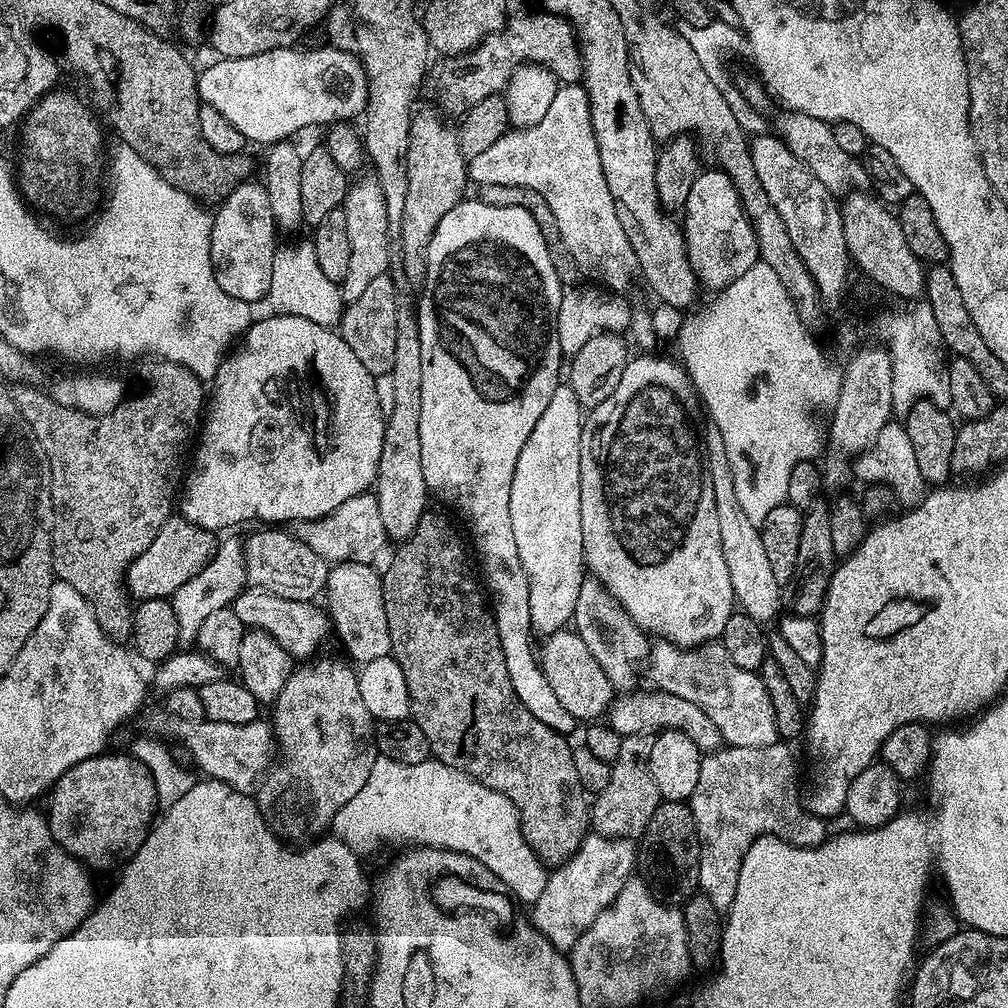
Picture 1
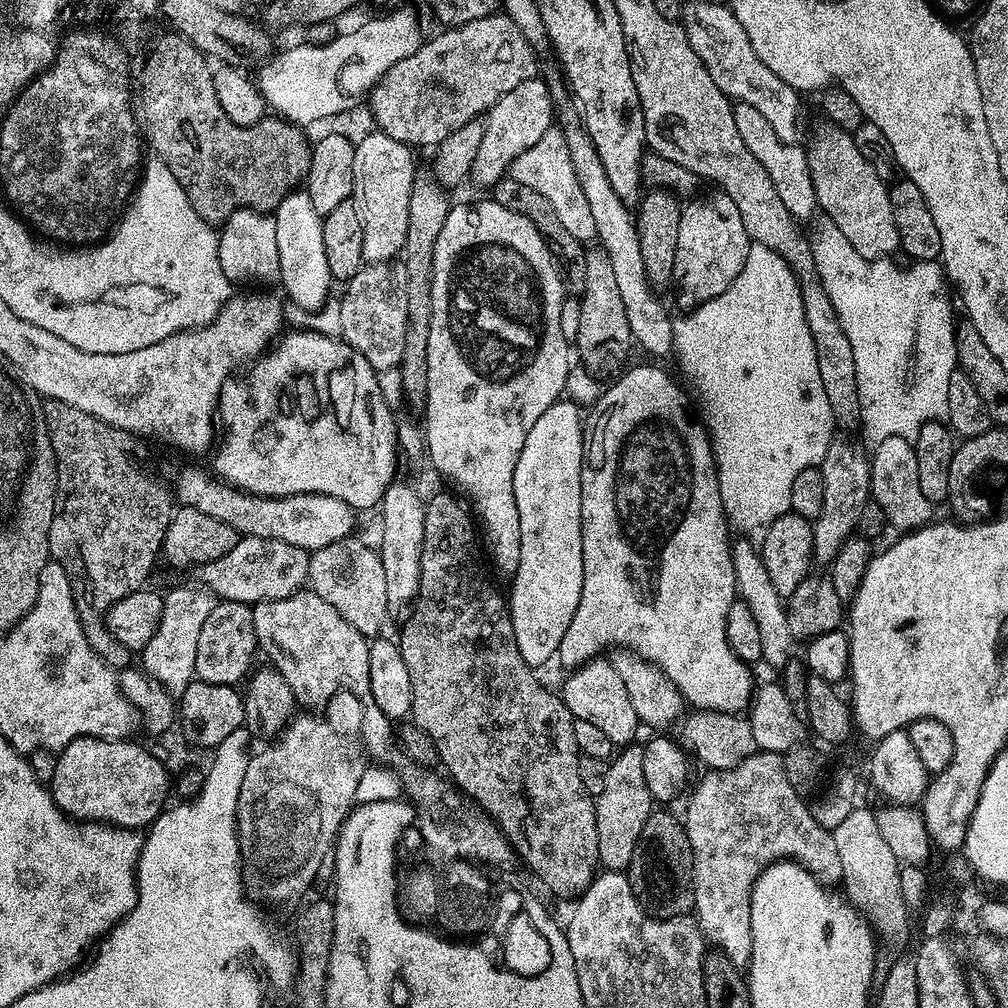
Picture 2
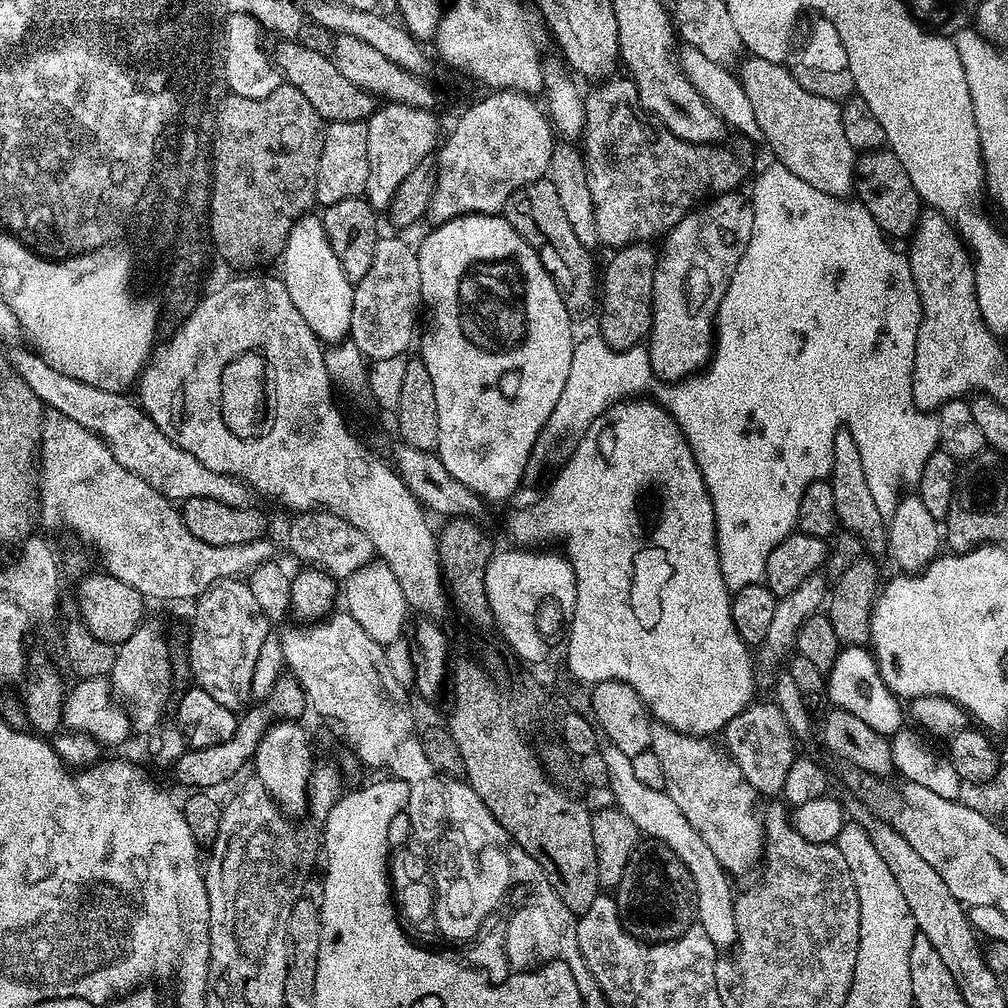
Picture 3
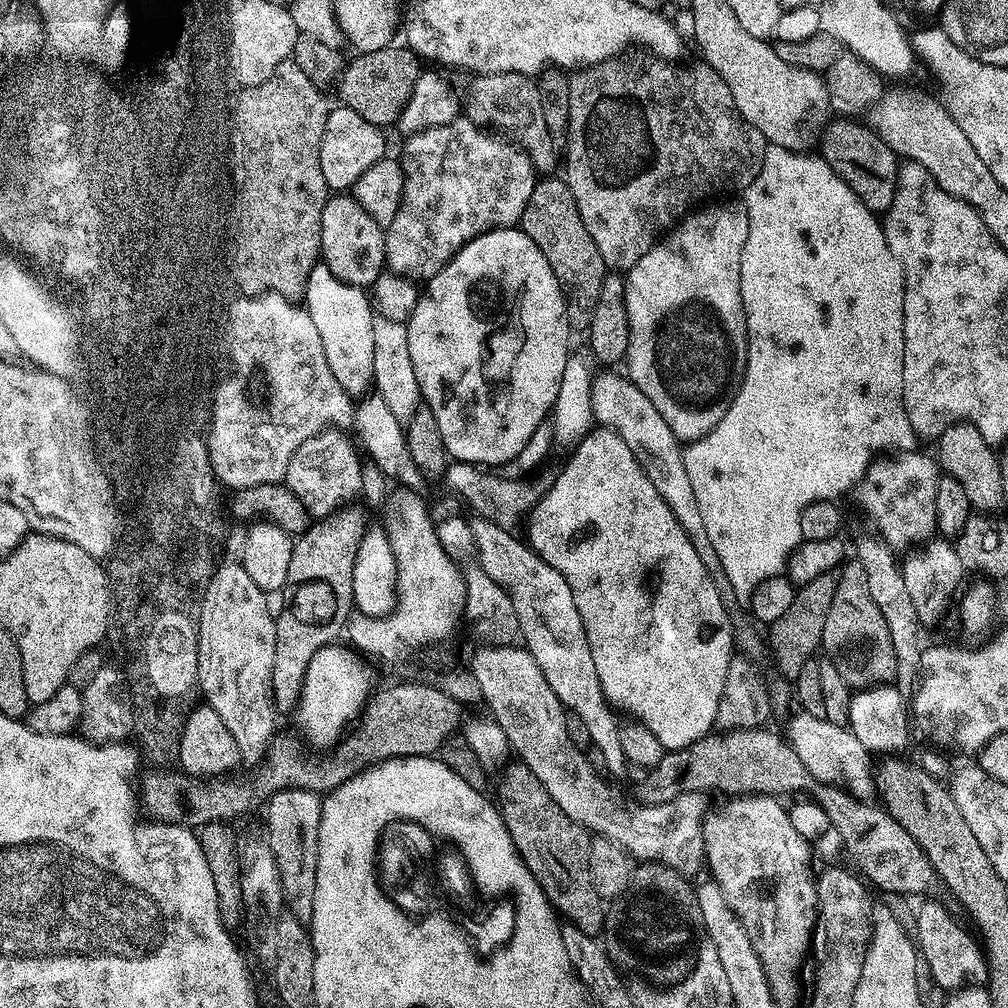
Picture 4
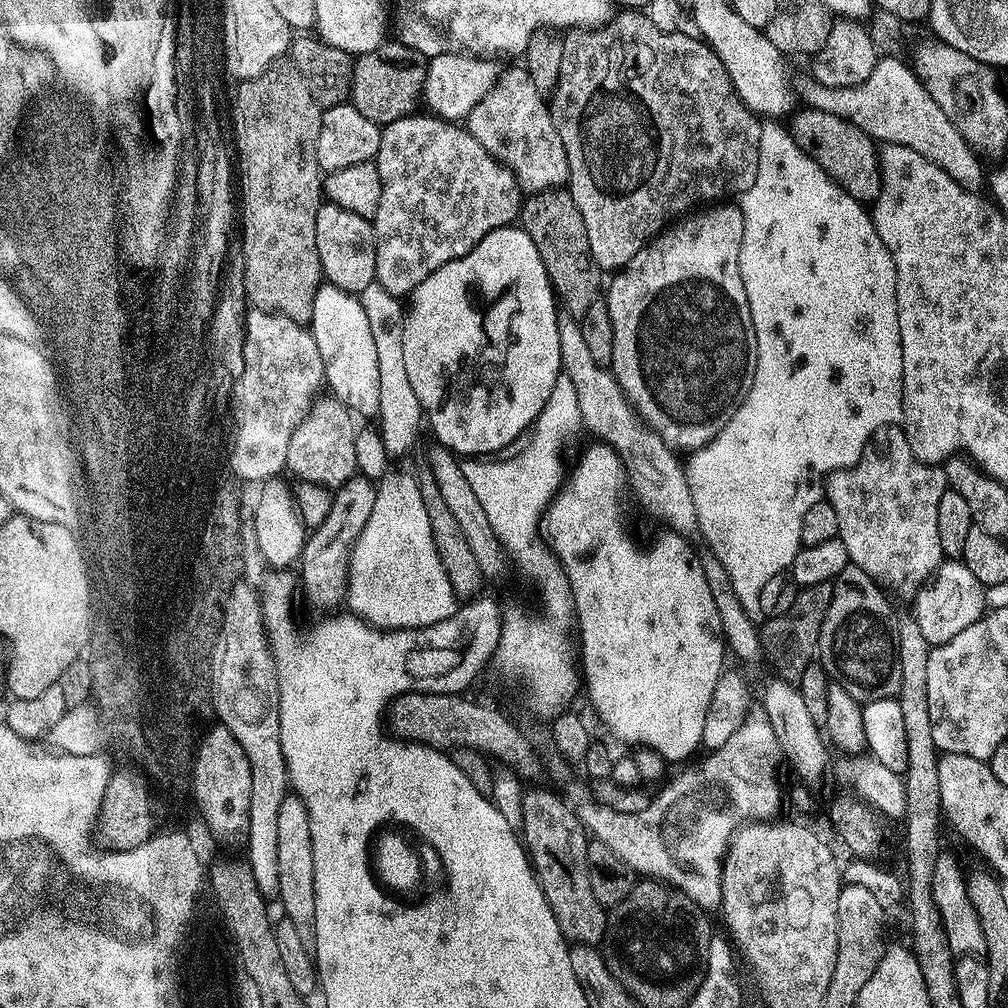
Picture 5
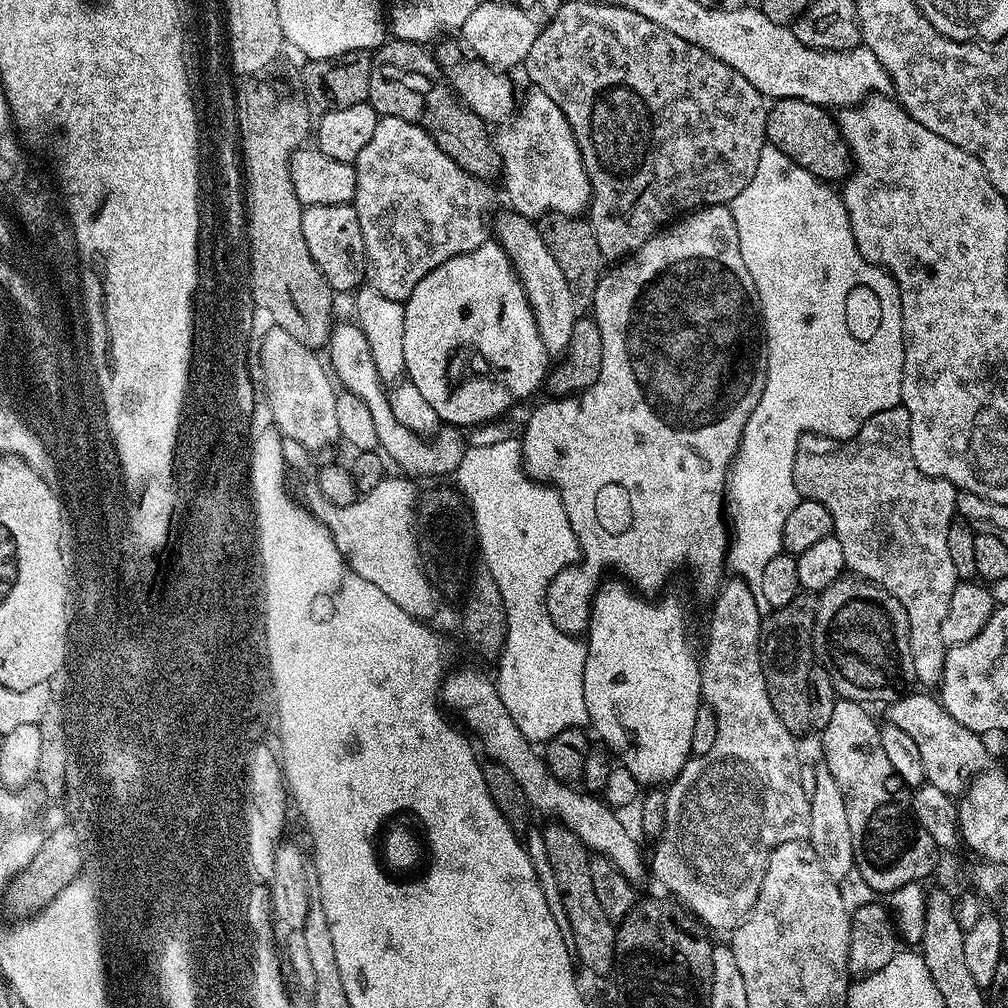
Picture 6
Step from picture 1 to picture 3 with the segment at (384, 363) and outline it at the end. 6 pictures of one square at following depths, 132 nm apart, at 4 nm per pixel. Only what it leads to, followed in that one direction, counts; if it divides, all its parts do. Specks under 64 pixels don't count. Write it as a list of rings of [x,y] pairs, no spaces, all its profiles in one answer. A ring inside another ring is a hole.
[[[394,236],[379,237],[369,273],[353,287],[349,339],[369,361],[401,357],[412,342],[418,310],[421,311],[422,305],[415,247]]]

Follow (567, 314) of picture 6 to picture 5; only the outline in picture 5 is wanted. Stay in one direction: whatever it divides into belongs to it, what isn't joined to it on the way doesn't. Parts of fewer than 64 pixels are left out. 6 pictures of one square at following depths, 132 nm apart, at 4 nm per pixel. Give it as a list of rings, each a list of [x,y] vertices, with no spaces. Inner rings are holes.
[[[567,314],[557,315],[558,350],[562,374],[570,378],[578,393],[578,410],[582,410],[582,424],[596,435],[601,444],[609,444],[620,456],[629,489],[636,491],[640,504],[652,516],[657,516],[664,524],[669,524],[675,535],[685,538],[695,537],[700,531],[694,514],[694,498],[690,494],[688,474],[677,453],[660,435],[645,426],[632,411],[608,368],[598,366],[582,338],[579,319]]]

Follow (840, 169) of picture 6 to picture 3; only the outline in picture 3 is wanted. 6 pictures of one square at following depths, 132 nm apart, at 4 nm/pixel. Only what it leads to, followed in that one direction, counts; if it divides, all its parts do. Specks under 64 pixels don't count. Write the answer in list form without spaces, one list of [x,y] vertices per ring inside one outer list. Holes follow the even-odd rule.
[[[882,147],[877,152],[862,152],[857,155],[854,196],[859,204],[868,211],[870,218],[874,218],[874,222],[878,222],[878,226],[884,231],[885,236],[889,238],[911,237],[920,219],[922,201],[920,195],[914,190],[914,182],[910,182],[910,174],[906,174],[906,166],[902,166],[902,162],[898,162],[898,158],[887,147]]]

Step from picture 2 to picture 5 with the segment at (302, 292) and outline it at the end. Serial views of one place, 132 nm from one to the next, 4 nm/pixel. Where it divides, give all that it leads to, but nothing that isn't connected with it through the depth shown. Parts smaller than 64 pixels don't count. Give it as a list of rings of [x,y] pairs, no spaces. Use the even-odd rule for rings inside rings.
[[[321,283],[314,300],[314,310],[310,321],[310,331],[314,342],[318,346],[318,354],[322,354],[324,367],[324,384],[329,393],[334,394],[349,412],[360,416],[375,417],[379,410],[379,372],[377,347],[374,346],[374,337],[371,334],[369,319],[362,310],[359,299],[353,293],[338,290],[330,283]]]

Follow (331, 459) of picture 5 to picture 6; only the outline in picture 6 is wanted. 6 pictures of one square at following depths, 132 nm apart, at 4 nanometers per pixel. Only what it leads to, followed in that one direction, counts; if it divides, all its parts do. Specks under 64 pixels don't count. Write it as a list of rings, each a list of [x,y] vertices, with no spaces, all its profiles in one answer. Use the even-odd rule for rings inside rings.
[[[275,326],[269,327],[269,329],[269,332],[264,336],[264,341],[260,344],[260,364],[264,367],[264,380],[268,383],[268,406],[272,410],[271,423],[277,431],[280,432],[280,435],[284,440],[293,440],[294,442],[298,442],[301,446],[303,446],[303,448],[308,449],[309,453],[316,454],[316,451],[318,451],[319,448],[328,448],[332,443],[341,439],[337,421],[337,407],[335,406],[335,400],[338,392],[335,387],[333,387],[334,389],[328,388],[331,384],[334,384],[333,377],[330,375],[325,361],[321,359],[321,357],[320,361],[319,358],[316,357],[319,355],[317,355],[313,349],[302,346],[302,342],[298,342],[298,338],[290,338],[290,334],[286,334],[286,330],[282,330],[281,328]]]

